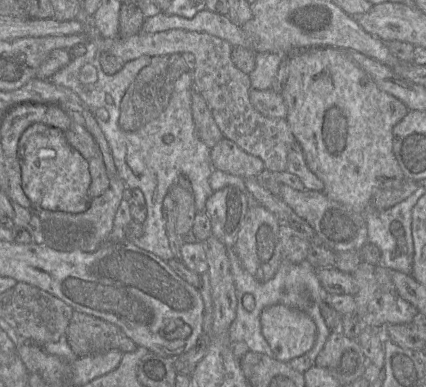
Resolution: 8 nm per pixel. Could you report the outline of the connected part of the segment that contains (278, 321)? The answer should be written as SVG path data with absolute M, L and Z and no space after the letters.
M283 304L264 308L260 324L273 357L286 363L308 352L317 336L317 327L305 311Z

